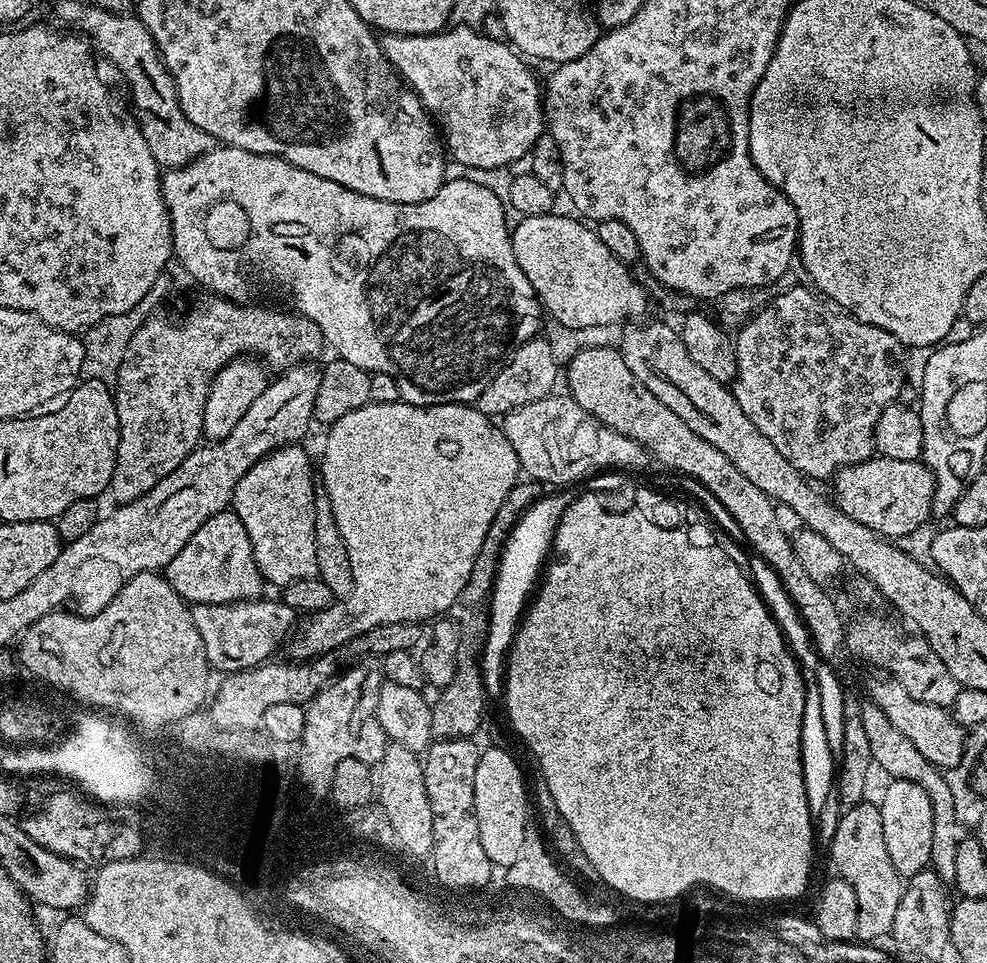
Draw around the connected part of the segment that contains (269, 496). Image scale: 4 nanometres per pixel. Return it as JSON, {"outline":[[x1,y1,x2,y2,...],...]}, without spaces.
{"outline":[[299,443,285,444,283,448,276,448,273,452,268,453,263,460,259,460,248,473,243,476,236,484,236,489,232,495,231,511,235,512,238,518,242,518,242,526,246,526,246,534,250,534,250,542,254,546,254,562,258,562,258,570,264,575,265,581,269,585,277,584,283,586,290,582,298,582,298,578,314,578,318,576,318,553,314,547,314,514,316,513,316,494,318,484,312,481,314,478,314,460,308,457,308,452]]}

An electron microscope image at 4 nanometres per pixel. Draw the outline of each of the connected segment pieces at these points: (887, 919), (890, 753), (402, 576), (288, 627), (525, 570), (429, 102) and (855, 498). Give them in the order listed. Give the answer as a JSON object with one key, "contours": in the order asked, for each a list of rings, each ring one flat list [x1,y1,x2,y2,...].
{"contours":[[[861,802,845,807,844,817,836,824,836,833,832,836,832,860,836,863,839,879,850,882,854,886,854,895,858,898,858,930,856,940,880,940,889,935,894,926,894,914,898,911,898,902,904,893,904,884,894,870,894,862,890,862,890,854,886,850,886,838,882,834,882,814,879,803]],[[864,702,858,708,858,714,862,718,862,727,866,730,866,739,870,741,870,754,873,765,878,766,885,772,885,777,893,780,906,780,908,782,918,782,926,794,930,794,930,804,934,806,934,838,932,839,932,871,938,874,938,878,946,885,952,884,954,878,954,857,958,855,958,846,964,841,966,828,957,821,955,813,954,797,950,792,950,787,944,778,944,772,936,768,926,758,922,758,922,753,902,734,902,730,896,729,878,710,878,706,871,702]],[[369,402,338,418,327,429,328,437,324,440,324,461,321,464,319,461,318,474,324,478,322,491,330,498,330,506,334,510,334,522,338,522,338,530,342,530,342,542,346,542,346,554,350,554,350,570,354,570,354,590,351,596,343,601,346,619,356,620,361,616,360,626,364,628,386,626,390,622,414,624,443,617,447,613,444,612,447,608,457,607,462,586,466,586,470,570,474,567,474,558,478,558,482,538,486,538,486,530,490,530,490,522,494,522,498,506,502,506,506,494,510,494,522,472,518,458,514,454,514,446,510,446,503,431,492,424,495,423,489,417,483,416,471,404,435,404,423,408,403,402,394,404]],[[264,599,239,600,229,604,200,603,191,605,189,609,191,620,194,622,195,629,198,630,199,637,203,640,204,653,208,663,215,671,217,668,220,674,231,674,233,672,245,672,248,668,257,668,260,664,271,661,273,659,272,651,280,643,281,647,289,639,298,620,297,612,290,606,286,606,283,599]],[[552,490,541,495,518,518,518,522,510,530,500,552,500,565,496,571,496,581,492,587,492,605,488,615,488,637,484,650,480,653,480,677,484,683,484,691,489,697,503,697,504,681,508,674,508,653,512,650,512,639,516,637,516,629,526,611,526,605,541,579,546,561,552,551,552,539,556,533,558,522,566,510,566,506,574,498,568,490]],[[452,26,429,36,384,34,379,37,384,57,400,73,404,83,420,95,420,101,438,121,451,159,467,166,507,167,516,159,529,155,536,140,546,132,541,81,539,84,535,74,523,64,525,61,521,53,503,39,500,40,495,40,492,34,476,32,475,27,461,26]],[[873,454,870,459,857,464,845,464,834,477,836,496,834,503,854,522,862,522,862,526,870,526,878,535,885,538,900,538,916,532,932,516,932,499,936,489,934,474,924,465,923,459,903,460,902,458,886,458]]]}

